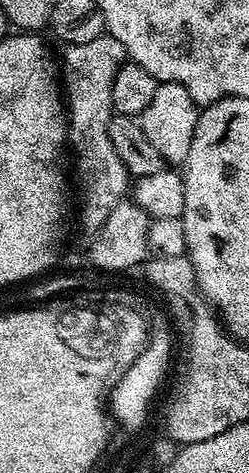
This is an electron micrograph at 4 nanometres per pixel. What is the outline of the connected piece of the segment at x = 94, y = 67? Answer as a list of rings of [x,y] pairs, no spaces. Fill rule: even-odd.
[[[110,36],[93,39],[91,43],[78,43],[67,46],[62,57],[62,92],[66,98],[66,112],[68,115],[68,144],[70,153],[76,156],[76,177],[80,180],[80,197],[84,200],[84,214],[80,221],[89,231],[95,231],[106,223],[106,215],[118,207],[118,203],[125,200],[130,189],[130,174],[118,159],[118,151],[114,151],[114,143],[110,143],[110,119],[114,115],[112,96],[114,95],[114,75],[126,63],[126,54],[122,43]]]

